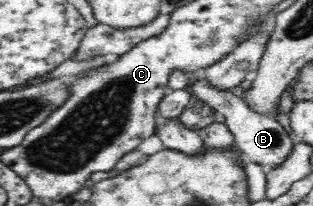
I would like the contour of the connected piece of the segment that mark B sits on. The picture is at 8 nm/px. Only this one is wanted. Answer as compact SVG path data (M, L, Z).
M205 77L195 78L194 83L190 86L196 98L205 101L215 111L224 115L225 124L235 138L235 145L243 151L247 161L260 163L270 169L278 167L286 159L286 155L292 151L294 142L284 127L274 117L249 109L249 105L243 100L243 95L235 95L229 89L218 89Z

